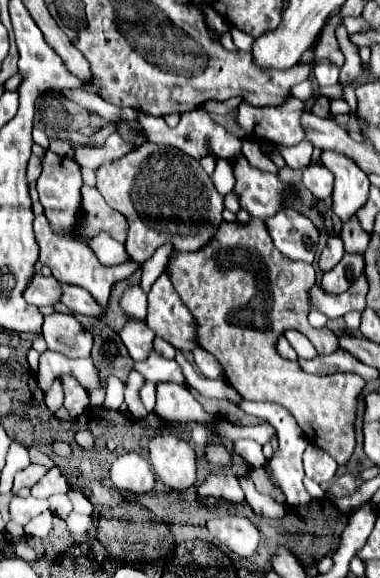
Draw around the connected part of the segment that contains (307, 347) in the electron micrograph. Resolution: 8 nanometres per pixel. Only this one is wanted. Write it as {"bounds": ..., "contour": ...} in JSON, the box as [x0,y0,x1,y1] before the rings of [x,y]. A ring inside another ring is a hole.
{"bounds":[285,330,317,354],"contour":[[[287,330],[285,338],[291,342],[291,346],[295,348],[297,354],[317,354],[315,346],[309,342],[309,338],[297,330]]]}

